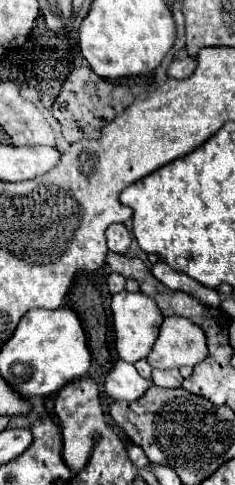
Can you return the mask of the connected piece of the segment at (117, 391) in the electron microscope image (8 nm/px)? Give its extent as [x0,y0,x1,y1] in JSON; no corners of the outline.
[105,359,151,401]

